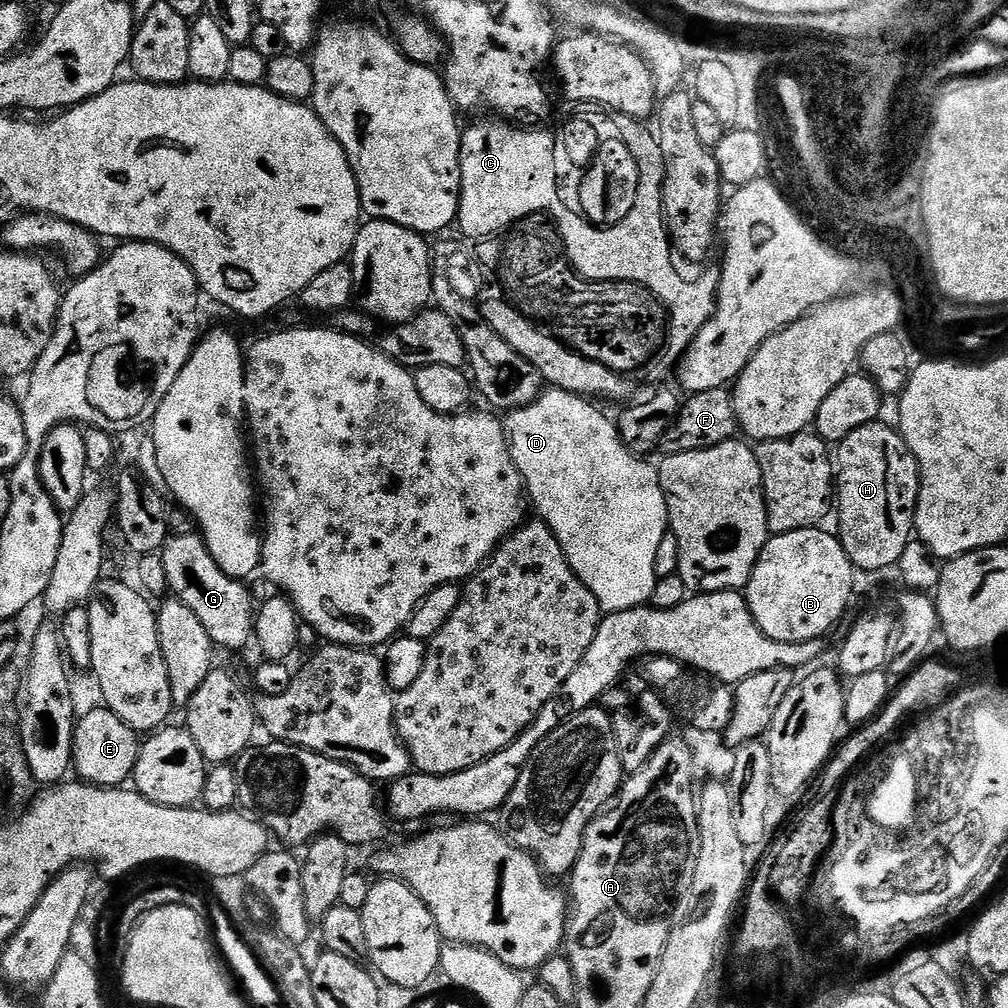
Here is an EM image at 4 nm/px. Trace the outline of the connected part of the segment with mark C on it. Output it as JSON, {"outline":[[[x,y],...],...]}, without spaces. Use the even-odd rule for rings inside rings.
{"outline":[[[492,118],[496,120],[476,120],[472,125],[465,127],[460,134],[460,215],[458,217],[458,228],[461,233],[463,232],[487,232],[492,231],[494,228],[499,228],[501,224],[507,224],[508,220],[512,220],[513,217],[520,216],[531,209],[546,208],[552,209],[552,213],[555,213],[556,218],[560,222],[560,227],[564,231],[564,236],[567,237],[568,248],[571,248],[572,259],[576,261],[576,265],[579,265],[580,269],[583,269],[584,273],[588,273],[588,276],[596,276],[598,279],[603,277],[627,277],[629,279],[643,280],[644,283],[651,285],[651,288],[656,289],[656,292],[660,293],[660,296],[667,300],[669,306],[672,309],[673,316],[673,330],[672,330],[672,353],[679,356],[684,355],[684,351],[687,350],[689,344],[695,336],[700,333],[702,326],[706,326],[706,322],[712,317],[712,311],[716,308],[716,289],[720,286],[719,275],[715,271],[708,272],[705,276],[700,276],[697,280],[683,280],[680,277],[680,272],[676,269],[677,261],[674,259],[674,253],[672,251],[672,241],[668,239],[668,225],[664,222],[664,155],[662,150],[658,146],[652,148],[648,144],[641,144],[636,142],[632,144],[632,149],[638,162],[640,162],[640,194],[638,198],[634,198],[632,207],[622,218],[618,218],[618,224],[611,224],[606,230],[593,230],[589,229],[587,224],[582,224],[580,220],[576,220],[575,216],[569,215],[568,212],[561,208],[561,205],[557,201],[556,190],[553,187],[553,161],[552,161],[552,144],[548,136],[540,135],[535,127],[532,126],[517,126],[515,123],[509,122],[503,118]],[[648,208],[646,216],[640,216],[642,210]]]}

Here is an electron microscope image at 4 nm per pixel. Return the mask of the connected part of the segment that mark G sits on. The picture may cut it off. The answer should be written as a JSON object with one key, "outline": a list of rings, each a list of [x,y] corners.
{"outline":[[[169,535],[162,549],[165,562],[168,592],[186,606],[206,626],[213,645],[220,648],[244,648],[254,636],[254,603],[248,593],[248,584],[227,576],[214,562],[210,550],[204,545],[204,538],[193,536]]]}

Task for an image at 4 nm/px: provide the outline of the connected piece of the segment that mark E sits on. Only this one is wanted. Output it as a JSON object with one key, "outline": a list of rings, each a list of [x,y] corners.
{"outline":[[[99,707],[75,721],[72,729],[72,768],[83,783],[95,784],[97,788],[119,788],[127,776],[129,779],[135,773],[142,740],[108,707]]]}

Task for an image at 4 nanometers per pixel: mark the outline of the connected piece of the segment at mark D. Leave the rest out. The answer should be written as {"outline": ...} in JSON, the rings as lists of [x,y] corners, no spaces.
{"outline":[[[549,387],[541,391],[541,394],[532,404],[524,408],[516,408],[507,413],[506,431],[508,433],[508,447],[512,450],[512,457],[520,471],[520,477],[524,479],[527,499],[536,507],[535,515],[543,520],[544,525],[558,538],[558,546],[562,546],[562,554],[570,562],[574,574],[592,591],[594,598],[600,603],[601,613],[621,612],[631,608],[643,608],[649,603],[654,594],[654,586],[657,582],[657,574],[654,570],[654,558],[658,555],[658,545],[668,531],[668,507],[664,491],[660,485],[660,473],[655,467],[647,464],[647,459],[641,458],[633,452],[623,440],[620,439],[619,427],[608,416],[603,416],[595,408],[591,399],[578,396],[572,392],[564,392],[560,388]]]}

